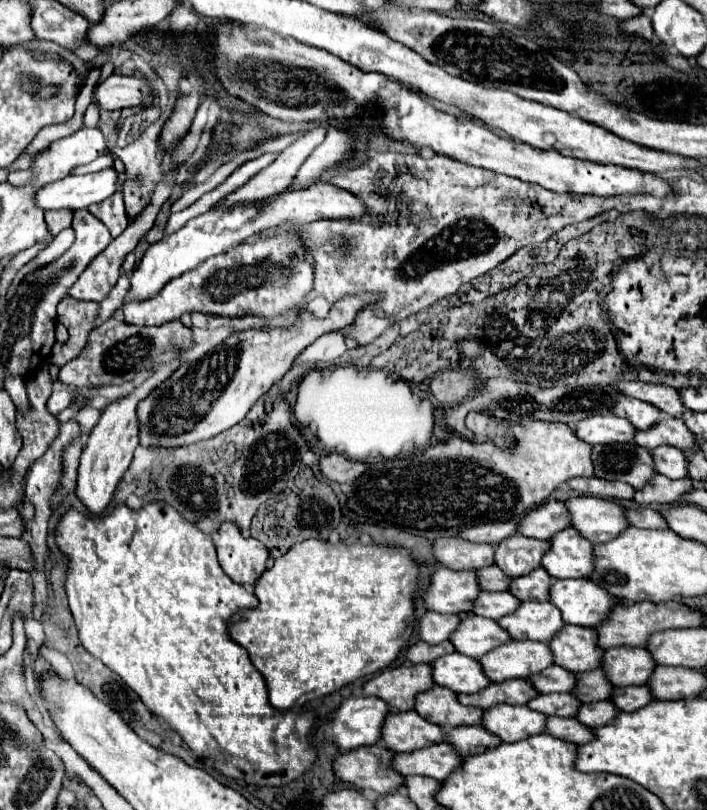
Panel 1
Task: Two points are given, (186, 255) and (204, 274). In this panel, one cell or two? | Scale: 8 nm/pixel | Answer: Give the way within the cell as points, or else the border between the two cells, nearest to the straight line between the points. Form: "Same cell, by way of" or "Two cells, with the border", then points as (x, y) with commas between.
Two cells, with the border (163, 288), (175, 277), (180, 277), (183, 273), (196, 269), (207, 259), (225, 253), (227, 249), (232, 249), (233, 247)

